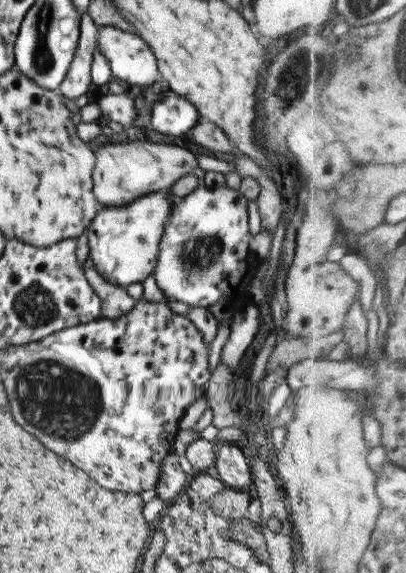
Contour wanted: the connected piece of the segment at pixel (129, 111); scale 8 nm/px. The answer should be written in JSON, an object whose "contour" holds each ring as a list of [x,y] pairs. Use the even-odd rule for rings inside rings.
{"contour":[[[106,94],[96,101],[100,108],[100,117],[116,122],[124,129],[133,131],[133,119],[136,117],[134,101],[126,94]]]}

